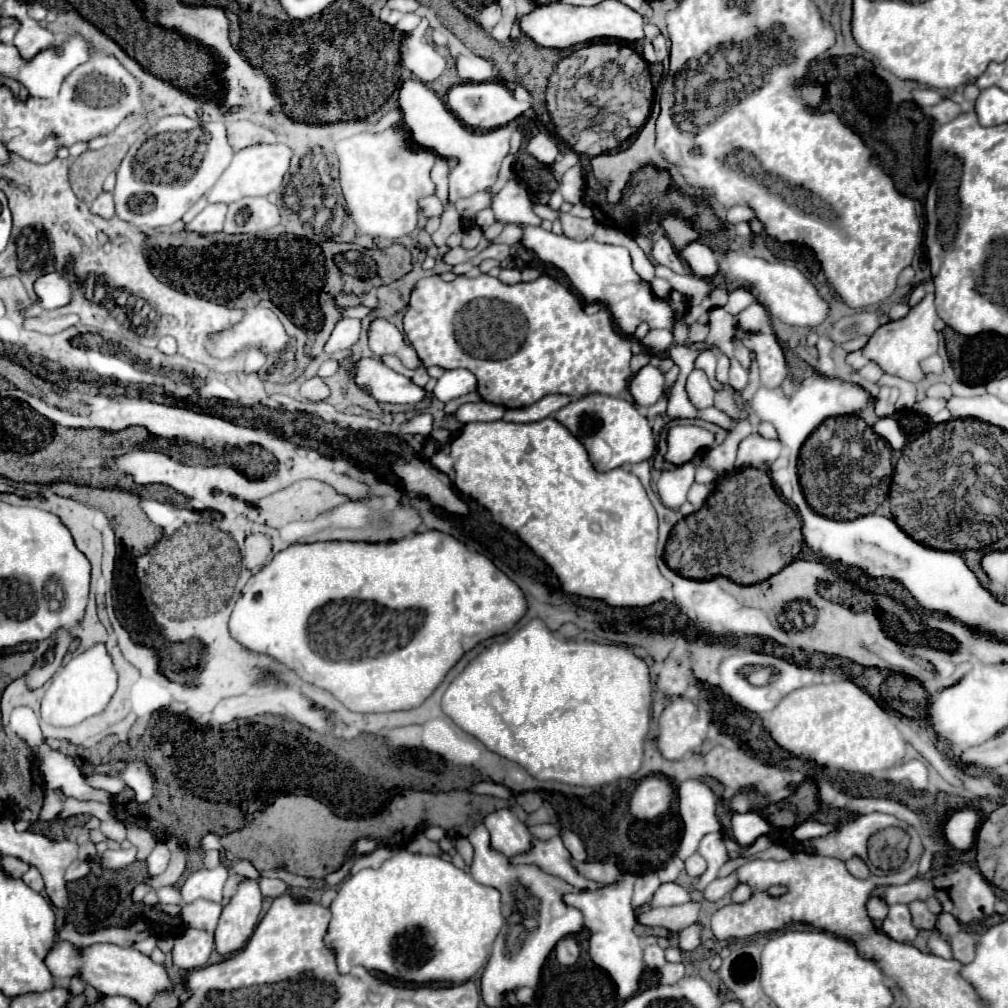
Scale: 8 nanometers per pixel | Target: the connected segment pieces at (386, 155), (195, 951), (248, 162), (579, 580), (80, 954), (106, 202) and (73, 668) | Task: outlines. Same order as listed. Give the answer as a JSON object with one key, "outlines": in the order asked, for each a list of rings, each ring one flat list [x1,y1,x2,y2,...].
{"outlines":[[[394,124,392,128,388,128,384,134,356,134,356,136,352,136,352,138,346,138,346,140,342,140,342,142,338,142,338,146,336,146,336,152,338,152,338,158,340,158,340,184,342,184,342,194,344,194,344,198,346,198,346,210,348,210,349,219,344,224,344,228,346,228,346,232,342,232,342,234,348,234,348,240,346,242,354,242,354,234,358,234,358,245,360,248,365,247,365,241,363,239,376,239,378,238,400,238,400,236,406,236,406,234,410,234,414,228,416,228,416,222,418,222,418,204,416,204,416,200,420,198,420,196,428,196,428,194,432,194,434,192,434,184,432,184,432,180,430,180,430,168,434,166,434,160,436,160,436,154,432,154,432,152,428,152,428,150,416,150,416,146,412,146,412,142,410,142,410,138,408,138,408,132,406,130,402,130,400,128,400,124]],[[188,928,184,934,180,934,176,938,176,944,172,950,172,960,174,960,174,966,188,972,188,970,204,968,208,964,212,950,214,950,212,934,208,934,204,930]],[[256,144,256,146,238,150,234,154,230,166,224,170,224,174,218,178,218,182,210,190,208,202,230,205,240,198,254,198,254,196,266,196,274,203,281,201,284,189,280,189,280,186,282,186,282,178,284,178,286,170,288,170,290,156,292,156,292,152,284,144]],[[544,418,540,422,530,422,530,424,516,424,516,422,506,422,506,420,494,420,494,422,468,422,462,424,460,432,450,440,450,456,454,458,454,472,456,472,456,488,464,494,474,498,480,506,484,506,492,518,502,524,506,530,514,532,520,536,522,542,526,542,560,578,564,592,568,594,578,594,586,598,600,598,610,606,650,606,658,600,662,600,662,592,670,588,670,582,660,574,656,566,656,542,658,542,658,520,652,502,646,496,644,486,640,480,628,472,626,468,614,468,608,470,606,474,594,470,584,444,572,436,572,432,562,426,556,418]],[[56,942,46,958,46,966,50,968,52,976,60,982,68,980,72,974,80,972,80,976,90,984,92,988,104,992,106,996,128,996,136,1000,140,1006,150,1006,156,994,160,992,172,992,176,984,170,980,166,968,162,964,156,964,150,960,150,956,134,950,134,948,122,948,116,944,92,944,86,948,76,948,70,942]],[[102,192,96,200,94,200,94,204,92,204,92,208,90,208,94,214,98,214,98,216,102,216,102,218,114,218,116,214,114,214,114,202,112,202,112,194,110,192]],[[96,644,92,650,78,654,60,670,60,676,54,678,54,692,46,692,42,700,42,718,46,722,60,722,60,726,72,726,80,718,88,718,106,708,108,700,116,690,116,672,110,656,102,644]]]}

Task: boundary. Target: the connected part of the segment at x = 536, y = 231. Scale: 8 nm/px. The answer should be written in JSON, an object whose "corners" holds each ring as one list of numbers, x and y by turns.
{"corners":[[520,226,522,244,532,250,542,262,554,264,570,278,572,286,584,296,586,302,602,302,614,316,614,322,624,334,634,334,640,322,646,322,650,328,672,328,676,318,688,310,688,302,682,294,672,292,668,300,654,298,648,284,632,270,630,253,624,246,612,246,588,240,574,240,564,234,554,234,542,226]]}

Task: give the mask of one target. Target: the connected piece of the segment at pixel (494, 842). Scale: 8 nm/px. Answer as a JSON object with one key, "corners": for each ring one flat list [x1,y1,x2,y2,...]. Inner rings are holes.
{"corners":[[498,810,486,816,484,826,490,832,490,846,492,850,504,854,506,858,514,858,532,850,532,834,528,832,526,824,516,818,510,810]]}

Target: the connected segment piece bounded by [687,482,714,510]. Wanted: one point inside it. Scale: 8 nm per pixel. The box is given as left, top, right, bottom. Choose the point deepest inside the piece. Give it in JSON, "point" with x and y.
{"point":[695,496]}

